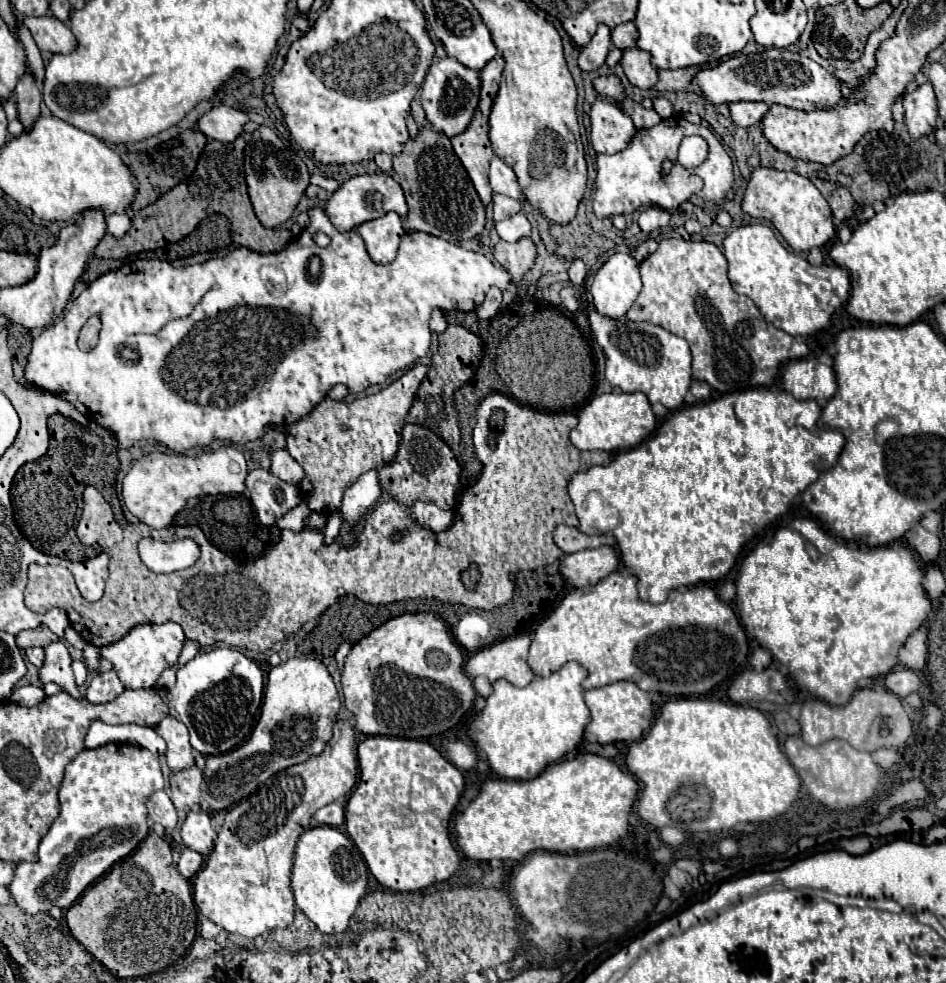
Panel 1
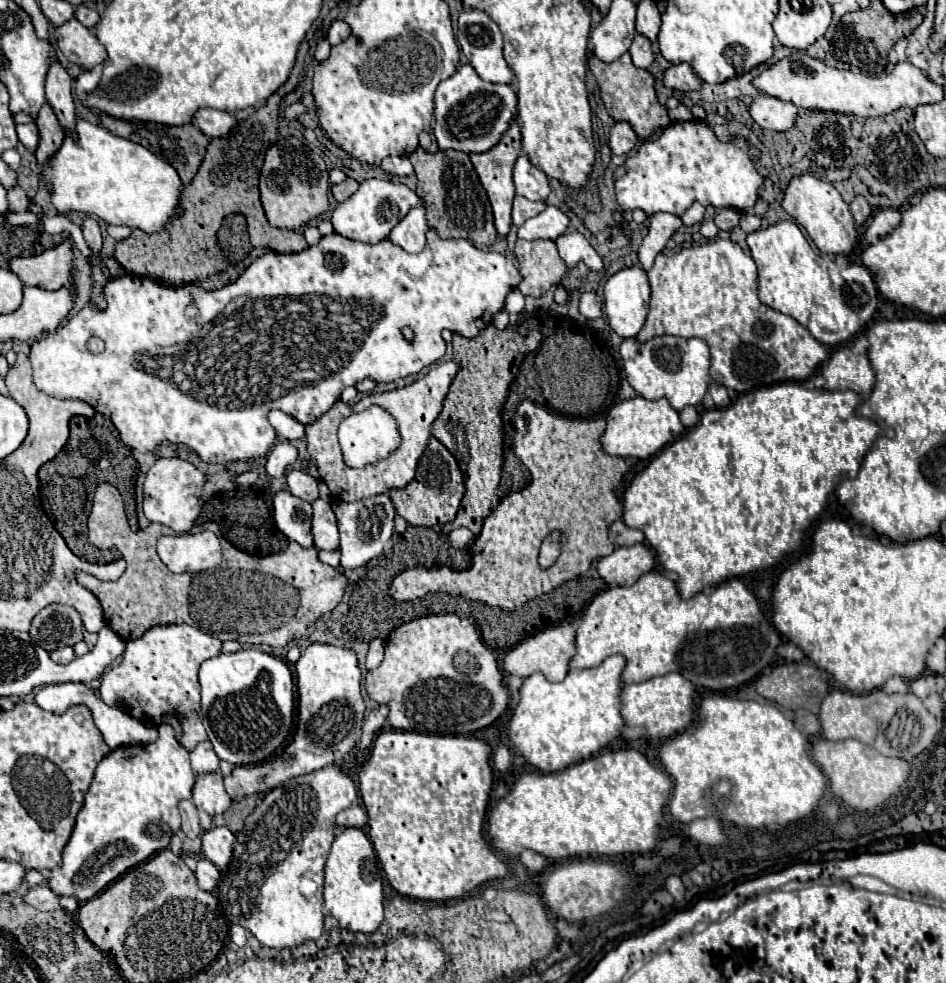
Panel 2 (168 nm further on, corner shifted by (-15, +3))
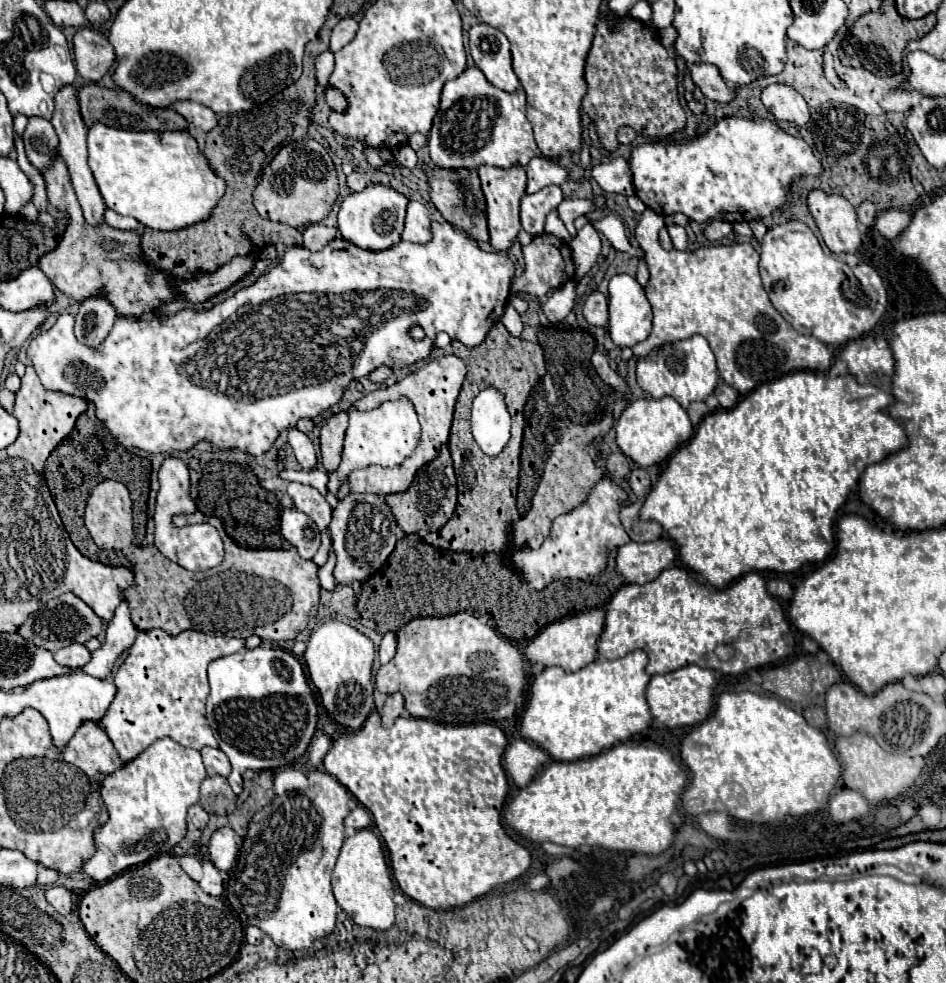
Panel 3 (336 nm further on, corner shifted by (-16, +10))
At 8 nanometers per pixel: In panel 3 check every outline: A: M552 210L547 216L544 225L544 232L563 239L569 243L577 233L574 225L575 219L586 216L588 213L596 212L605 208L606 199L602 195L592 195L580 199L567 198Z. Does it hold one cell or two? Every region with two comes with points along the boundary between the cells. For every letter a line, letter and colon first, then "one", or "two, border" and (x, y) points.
A: two, border (554, 210), (563, 223), (573, 237)

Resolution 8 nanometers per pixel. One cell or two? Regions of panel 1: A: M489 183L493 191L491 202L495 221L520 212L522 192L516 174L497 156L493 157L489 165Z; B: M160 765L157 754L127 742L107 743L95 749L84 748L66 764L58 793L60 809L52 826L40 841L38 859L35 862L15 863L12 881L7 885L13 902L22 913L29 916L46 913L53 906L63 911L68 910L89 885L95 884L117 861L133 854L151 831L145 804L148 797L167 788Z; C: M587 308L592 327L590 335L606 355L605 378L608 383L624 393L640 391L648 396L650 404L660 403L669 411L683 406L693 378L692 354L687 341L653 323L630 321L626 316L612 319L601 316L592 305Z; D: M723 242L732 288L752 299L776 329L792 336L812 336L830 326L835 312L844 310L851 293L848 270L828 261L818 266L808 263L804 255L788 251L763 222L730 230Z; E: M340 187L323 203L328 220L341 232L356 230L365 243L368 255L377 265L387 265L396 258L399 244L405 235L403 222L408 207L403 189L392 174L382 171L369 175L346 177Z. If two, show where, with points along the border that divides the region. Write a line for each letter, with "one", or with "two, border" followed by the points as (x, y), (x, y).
A: two, border (493, 193), (498, 192), (520, 200)
B: one
C: one
D: one
E: two, border (403, 220), (394, 211), (389, 211), (382, 216), (366, 220), (355, 229)

